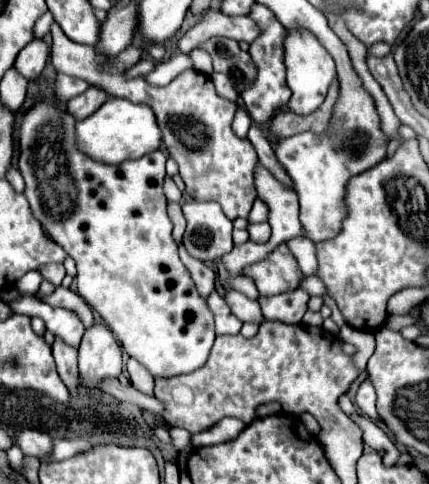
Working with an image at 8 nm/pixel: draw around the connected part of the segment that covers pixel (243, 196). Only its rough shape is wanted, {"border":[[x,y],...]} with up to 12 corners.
{"border":[[51,26],[57,72],[147,104],[199,202],[249,216],[259,158],[237,102],[187,68],[167,86],[105,74]]}

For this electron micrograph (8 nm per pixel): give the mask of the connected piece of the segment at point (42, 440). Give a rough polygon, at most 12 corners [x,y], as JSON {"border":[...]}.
{"border":[[31,428],[17,430],[15,444],[43,462],[51,438]]}

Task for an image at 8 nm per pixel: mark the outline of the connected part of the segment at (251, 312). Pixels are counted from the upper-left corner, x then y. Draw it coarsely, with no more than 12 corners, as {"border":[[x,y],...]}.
{"border":[[235,288],[223,294],[231,312],[243,322],[261,322],[259,302]]}

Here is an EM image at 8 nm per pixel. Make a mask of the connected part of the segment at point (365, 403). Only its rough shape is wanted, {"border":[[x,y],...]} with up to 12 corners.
{"border":[[359,386],[355,402],[365,416],[381,422],[375,408],[375,388]]}

